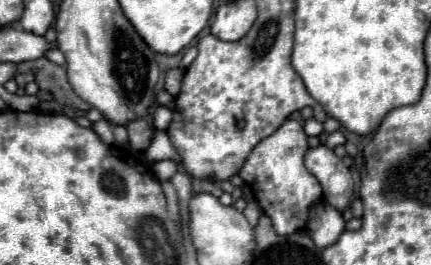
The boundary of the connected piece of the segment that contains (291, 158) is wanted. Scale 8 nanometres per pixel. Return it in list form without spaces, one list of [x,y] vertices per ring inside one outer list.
[[[287,119],[273,135],[265,137],[263,141],[259,141],[259,145],[253,147],[243,169],[239,171],[239,177],[251,187],[257,203],[261,205],[265,215],[269,215],[277,235],[291,235],[305,229],[309,209],[323,199],[319,181],[307,171],[303,163],[307,149],[309,145],[303,125]]]

